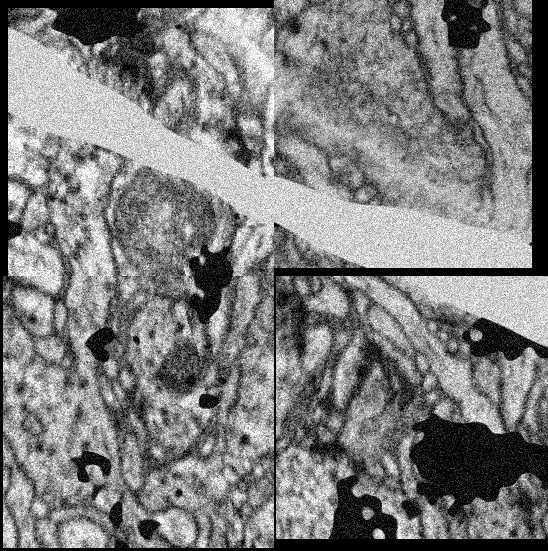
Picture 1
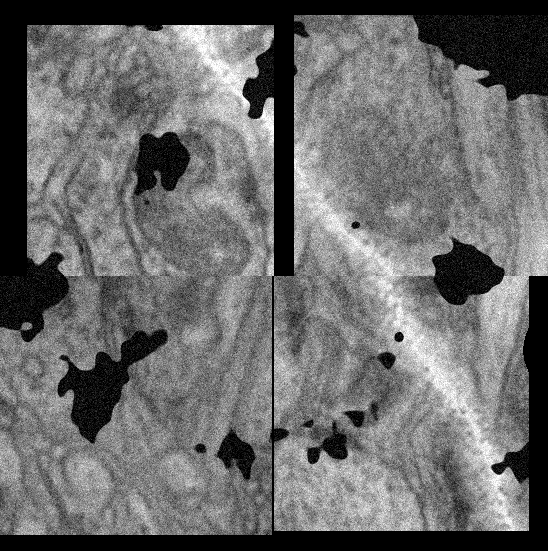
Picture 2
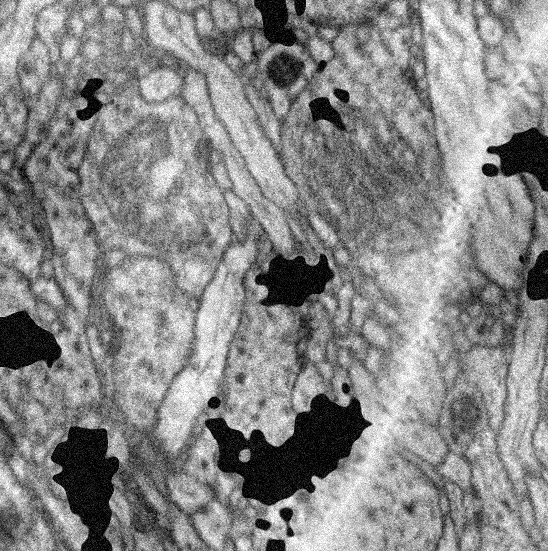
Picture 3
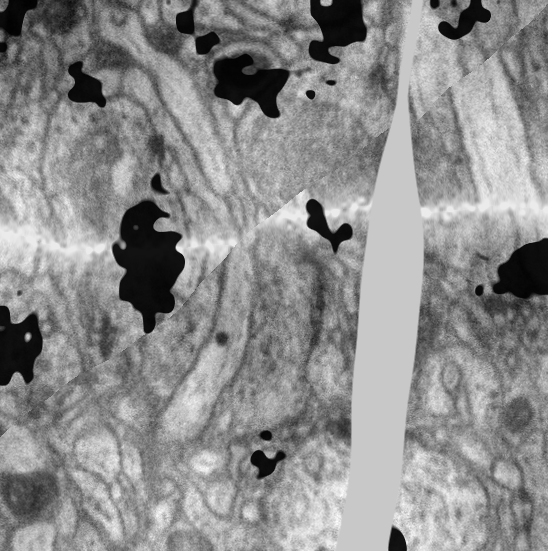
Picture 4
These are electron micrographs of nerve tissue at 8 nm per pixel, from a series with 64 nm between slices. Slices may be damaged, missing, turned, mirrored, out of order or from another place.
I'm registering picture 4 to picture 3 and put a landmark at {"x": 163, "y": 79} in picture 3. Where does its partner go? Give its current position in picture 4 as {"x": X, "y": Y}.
{"x": 112, "y": 75}

